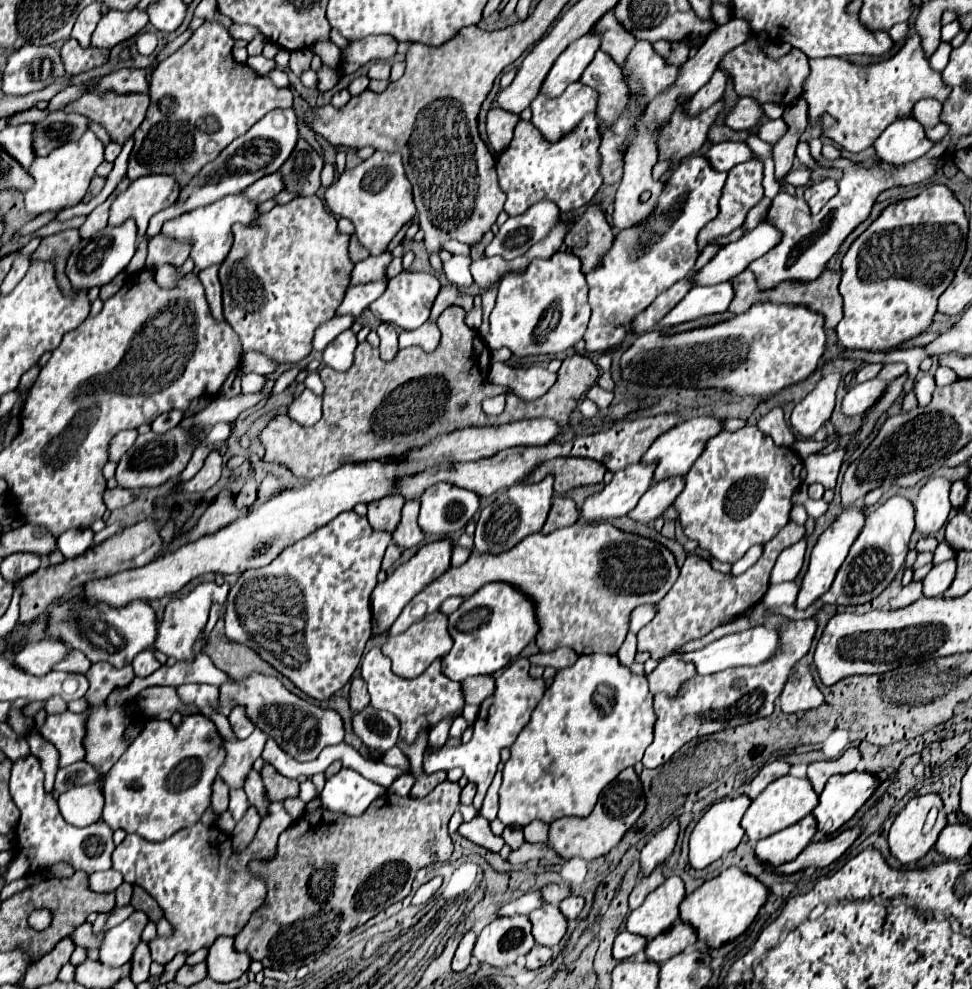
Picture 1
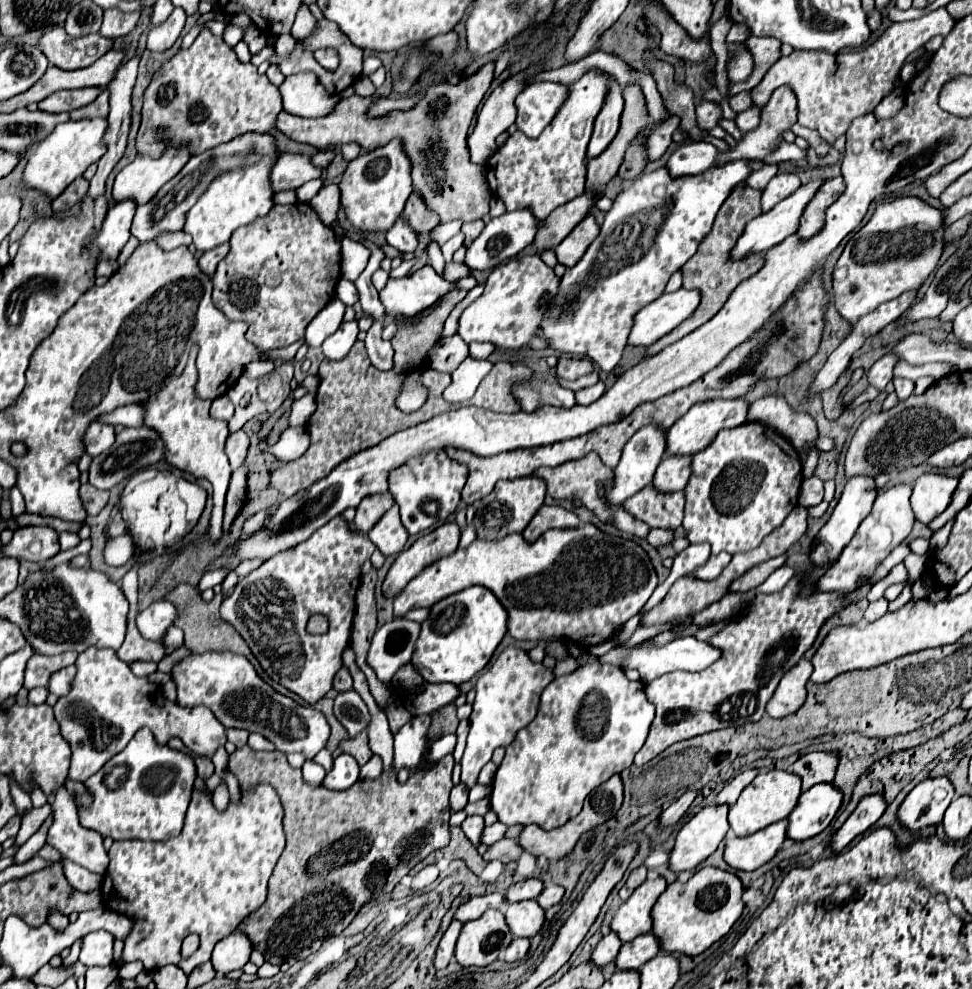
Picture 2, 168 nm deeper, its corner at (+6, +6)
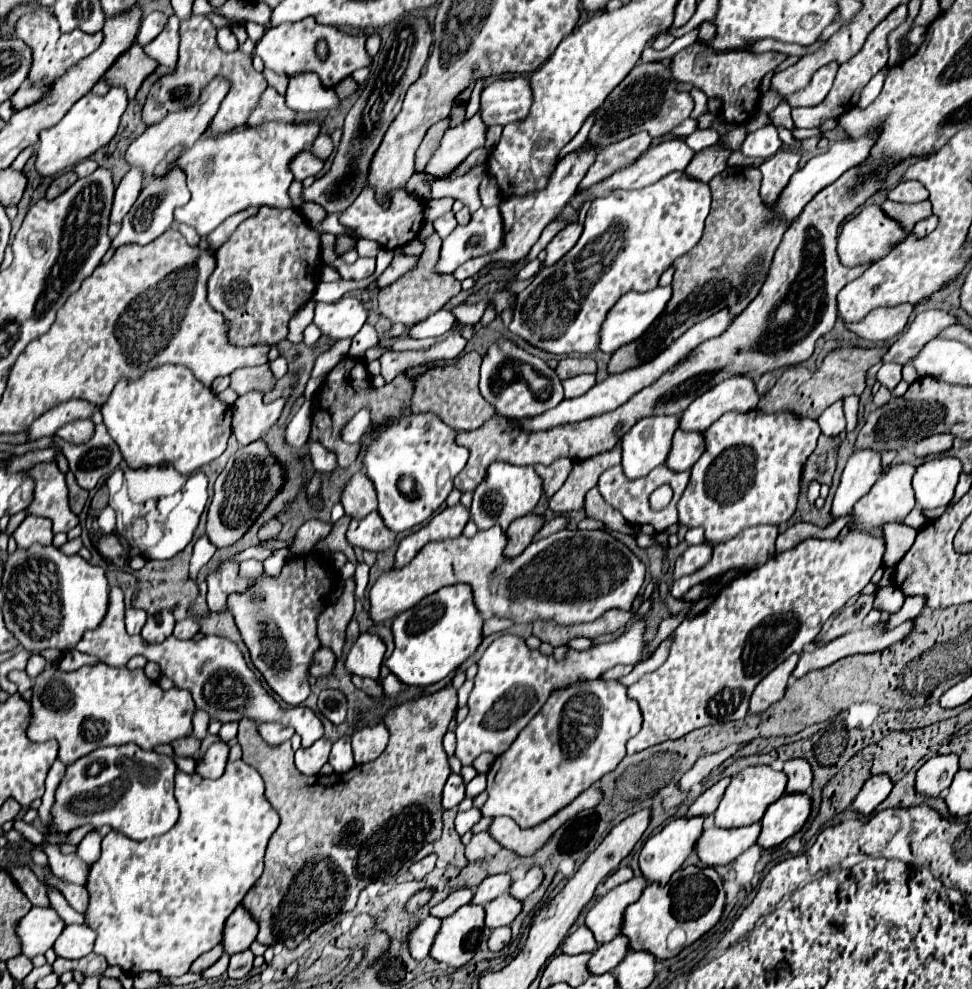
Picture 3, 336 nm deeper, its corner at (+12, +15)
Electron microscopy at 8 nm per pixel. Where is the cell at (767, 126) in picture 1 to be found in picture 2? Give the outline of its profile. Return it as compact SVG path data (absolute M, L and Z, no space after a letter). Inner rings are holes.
M758 107L746 109L746 111L742 111L742 113L736 117L736 125L740 127L742 133L748 133L750 129L758 127L758 117L760 117L760 109L758 109Z

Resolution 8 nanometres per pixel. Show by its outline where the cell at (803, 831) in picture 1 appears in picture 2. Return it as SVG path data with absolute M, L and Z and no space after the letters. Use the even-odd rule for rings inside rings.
M786 819L760 829L748 837L734 837L726 841L724 859L730 867L742 871L754 871L766 865L780 851L786 841Z

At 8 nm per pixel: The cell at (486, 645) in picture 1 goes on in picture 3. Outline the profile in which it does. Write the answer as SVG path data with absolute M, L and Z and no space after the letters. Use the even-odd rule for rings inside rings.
M466 584L442 588L424 598L414 608L402 612L392 622L394 652L384 662L406 686L430 686L444 680L456 666L460 666L482 642L482 616L472 602L472 590Z

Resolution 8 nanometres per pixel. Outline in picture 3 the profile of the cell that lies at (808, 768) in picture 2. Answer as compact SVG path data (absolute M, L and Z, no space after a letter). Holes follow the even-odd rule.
M802 758L788 760L784 764L784 774L788 776L788 786L786 794L796 794L796 792L806 792L812 784L812 770L810 764Z

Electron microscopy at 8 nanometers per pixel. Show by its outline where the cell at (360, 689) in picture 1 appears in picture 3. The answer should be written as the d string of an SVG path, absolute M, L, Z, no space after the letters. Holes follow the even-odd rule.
M318 648L316 650L316 656L312 658L312 664L310 664L310 674L314 678L318 676L324 676L324 674L330 674L332 668L334 668L334 652L330 648Z

